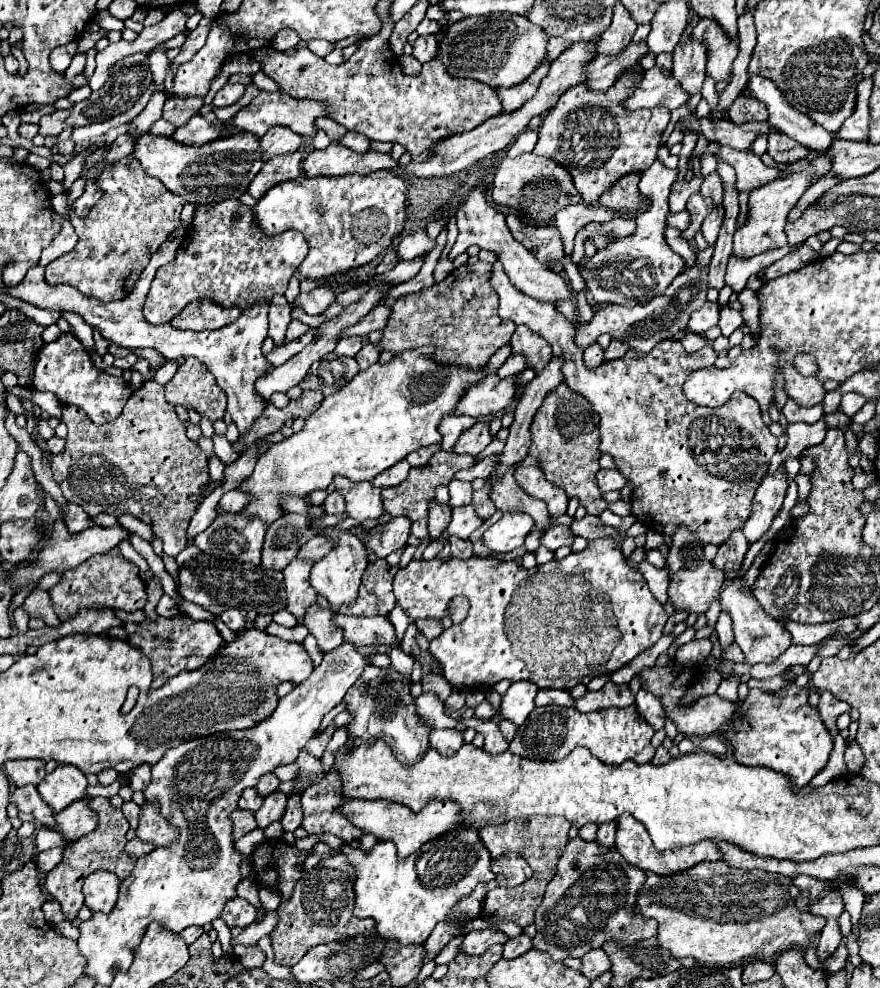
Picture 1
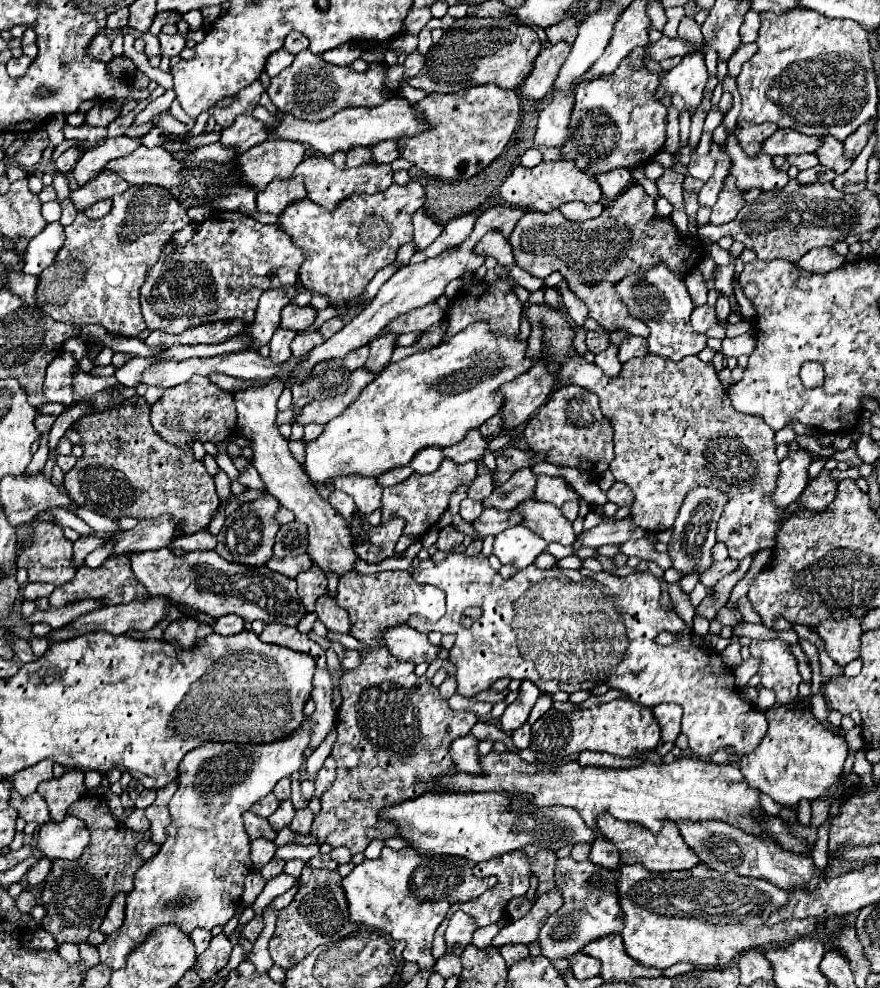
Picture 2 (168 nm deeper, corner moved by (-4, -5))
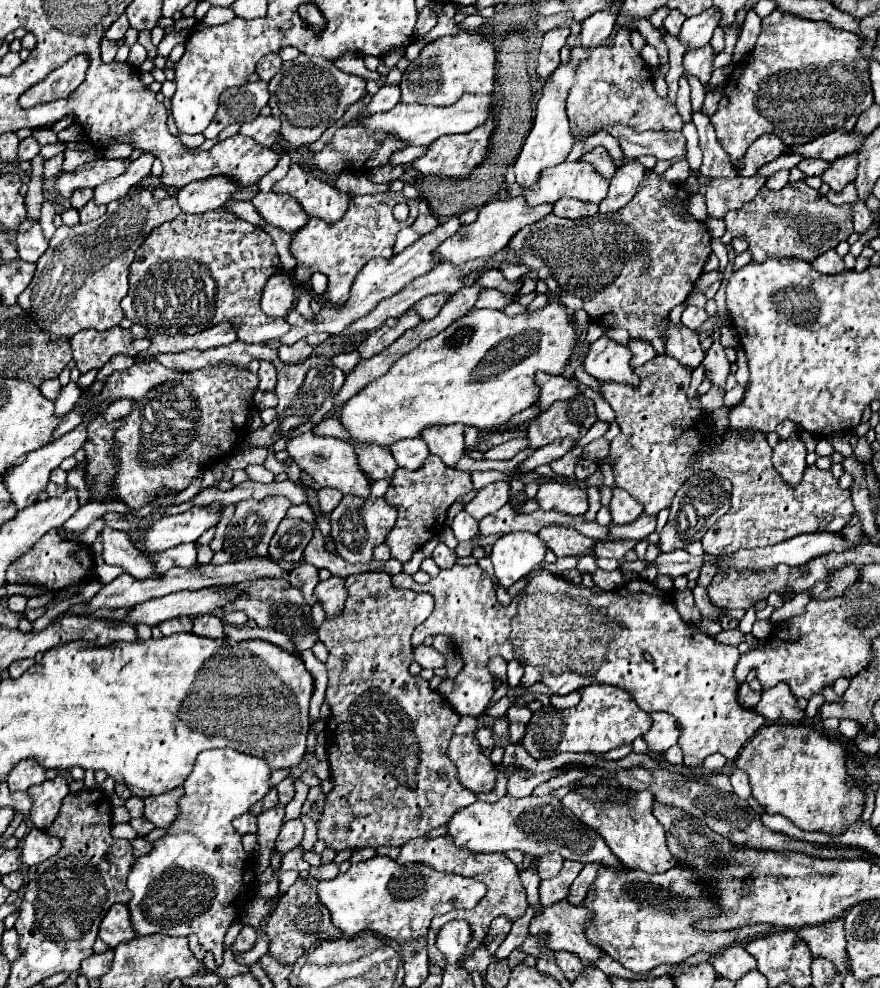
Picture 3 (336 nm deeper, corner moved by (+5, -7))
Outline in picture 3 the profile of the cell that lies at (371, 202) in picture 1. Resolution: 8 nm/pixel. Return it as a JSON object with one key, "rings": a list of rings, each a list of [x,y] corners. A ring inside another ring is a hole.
{"rings":[[[401,192],[365,194],[353,196],[345,216],[333,224],[311,218],[305,224],[305,228],[301,228],[301,232],[293,232],[291,238],[291,254],[297,260],[297,266],[293,269],[294,281],[300,287],[309,286],[313,272],[325,274],[329,278],[329,284],[323,300],[329,300],[335,306],[343,306],[349,298],[349,290],[353,286],[357,272],[361,272],[361,268],[375,256],[393,256],[395,236],[401,228],[413,224],[413,220],[417,218],[417,204],[417,198],[405,198]],[[399,202],[405,202],[409,206],[409,218],[405,222],[393,218],[393,206]]]}

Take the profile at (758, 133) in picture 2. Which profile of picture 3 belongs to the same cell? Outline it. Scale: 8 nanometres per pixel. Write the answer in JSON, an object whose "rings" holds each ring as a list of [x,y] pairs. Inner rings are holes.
{"rings":[[[765,134],[759,136],[745,152],[745,160],[741,160],[741,168],[737,170],[739,176],[753,176],[757,172],[759,166],[775,160],[777,156],[781,156],[785,152],[785,144],[773,136],[773,134]]]}

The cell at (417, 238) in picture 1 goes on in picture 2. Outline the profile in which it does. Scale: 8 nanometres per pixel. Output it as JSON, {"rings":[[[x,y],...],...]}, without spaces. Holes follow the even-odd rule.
{"rings":[[[422,208],[414,214],[414,244],[418,250],[428,248],[442,234],[442,226],[436,224]]]}

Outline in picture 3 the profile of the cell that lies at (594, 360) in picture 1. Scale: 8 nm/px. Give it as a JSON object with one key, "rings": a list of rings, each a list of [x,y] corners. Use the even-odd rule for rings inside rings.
{"rings":[[[601,336],[597,342],[591,344],[589,354],[583,360],[585,370],[597,380],[613,380],[613,382],[627,382],[637,384],[639,378],[633,374],[629,366],[631,352],[627,346],[621,346],[607,336]]]}

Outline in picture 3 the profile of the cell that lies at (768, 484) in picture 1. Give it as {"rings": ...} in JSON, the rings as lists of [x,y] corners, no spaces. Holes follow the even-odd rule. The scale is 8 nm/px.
{"rings":[[[799,436],[781,440],[773,448],[773,466],[791,488],[795,488],[803,478],[803,472],[807,468],[805,456],[807,456],[807,450]]]}

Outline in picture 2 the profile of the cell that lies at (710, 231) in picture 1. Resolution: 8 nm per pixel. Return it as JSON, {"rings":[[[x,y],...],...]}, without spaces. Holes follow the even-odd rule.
{"rings":[[[732,174],[726,176],[722,190],[718,194],[718,202],[712,206],[710,222],[712,224],[726,224],[726,222],[734,220],[734,216],[742,210],[744,204],[746,204],[744,192],[736,186],[736,178]]]}

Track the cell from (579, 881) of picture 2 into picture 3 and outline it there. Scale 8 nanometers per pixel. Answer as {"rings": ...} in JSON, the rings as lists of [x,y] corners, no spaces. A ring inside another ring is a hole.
{"rings":[[[547,854],[547,856],[541,856],[537,872],[541,878],[551,878],[551,876],[557,876],[561,866],[563,866],[563,858],[559,854]]]}

